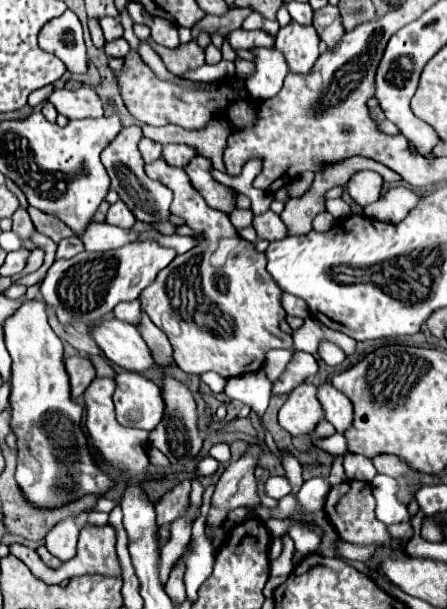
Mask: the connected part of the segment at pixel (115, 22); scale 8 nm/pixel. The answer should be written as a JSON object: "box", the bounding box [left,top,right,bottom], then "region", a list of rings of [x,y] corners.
{"box":[101,18,123,42],"region":[[[101,18],[101,28],[103,28],[103,34],[105,34],[107,42],[123,36],[123,26],[121,26],[119,18]]]}

